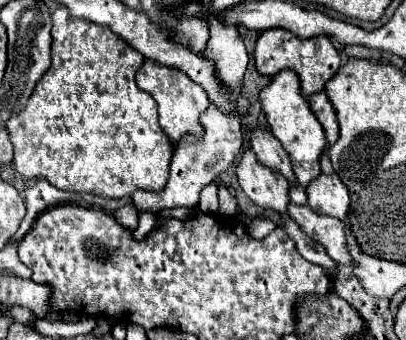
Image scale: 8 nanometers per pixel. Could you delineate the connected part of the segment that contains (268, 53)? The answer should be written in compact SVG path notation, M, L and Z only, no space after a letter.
M267 29L259 35L255 43L255 61L257 69L263 75L275 75L281 69L293 69L301 79L301 91L305 97L319 93L325 89L325 83L337 73L341 59L337 49L333 47L331 39L325 35L313 37L313 39L299 39L295 33L289 33L285 29Z

